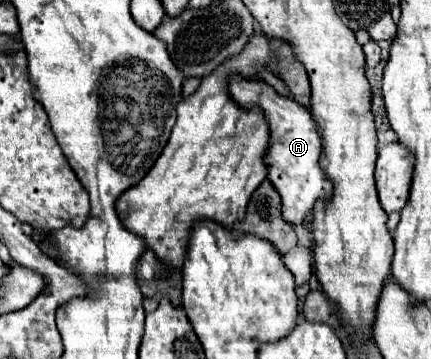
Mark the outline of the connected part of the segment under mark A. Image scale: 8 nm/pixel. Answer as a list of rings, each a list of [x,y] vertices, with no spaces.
[[[228,74],[228,88],[230,98],[240,108],[260,108],[266,114],[270,130],[270,144],[264,158],[264,164],[268,166],[268,180],[282,198],[282,216],[288,220],[288,224],[304,224],[304,218],[312,210],[314,202],[318,198],[332,196],[332,182],[326,178],[324,172],[320,172],[318,164],[322,140],[316,122],[312,120],[308,108],[278,94],[272,86],[268,86],[262,80],[252,82],[240,74]]]

